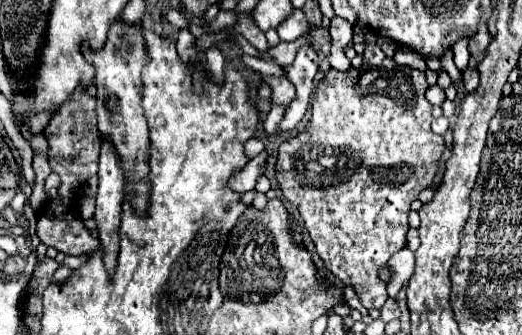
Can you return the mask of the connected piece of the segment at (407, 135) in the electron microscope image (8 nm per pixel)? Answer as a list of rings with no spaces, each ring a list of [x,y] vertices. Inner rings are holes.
[[[367,43],[367,45],[365,45],[365,53],[363,53],[363,65],[361,65],[359,69],[353,69],[353,67],[351,67],[349,71],[337,71],[337,69],[329,69],[329,71],[327,71],[327,75],[325,75],[325,77],[319,81],[319,85],[317,85],[315,99],[313,99],[313,103],[311,103],[311,119],[309,119],[307,127],[305,127],[301,133],[297,133],[295,137],[289,137],[287,141],[283,141],[283,143],[279,145],[279,159],[277,159],[275,179],[277,179],[277,183],[279,183],[281,191],[283,191],[283,197],[299,211],[301,221],[303,221],[303,225],[305,225],[311,241],[315,243],[315,249],[317,249],[319,257],[323,259],[325,267],[327,267],[337,279],[341,279],[345,285],[353,285],[355,291],[357,291],[357,295],[361,297],[361,303],[363,303],[367,309],[371,309],[371,307],[381,309],[383,303],[385,303],[387,297],[389,297],[387,291],[385,291],[385,283],[379,279],[379,269],[385,267],[387,259],[389,259],[395,251],[403,249],[403,247],[407,245],[405,235],[407,235],[407,229],[409,229],[409,223],[407,223],[409,207],[411,207],[411,203],[417,199],[419,191],[431,187],[431,181],[433,181],[433,177],[435,177],[435,173],[437,173],[437,161],[439,161],[443,149],[447,147],[445,141],[443,141],[443,137],[439,137],[439,135],[435,135],[435,133],[431,131],[431,121],[433,121],[433,117],[431,117],[431,105],[429,105],[429,101],[425,99],[425,89],[427,89],[427,87],[429,87],[429,83],[427,83],[423,71],[411,69],[411,67],[399,67],[391,57],[387,57],[387,55],[379,49],[377,43]],[[395,95],[415,95],[415,103],[413,103],[413,105],[397,103],[397,101],[395,101]]]

